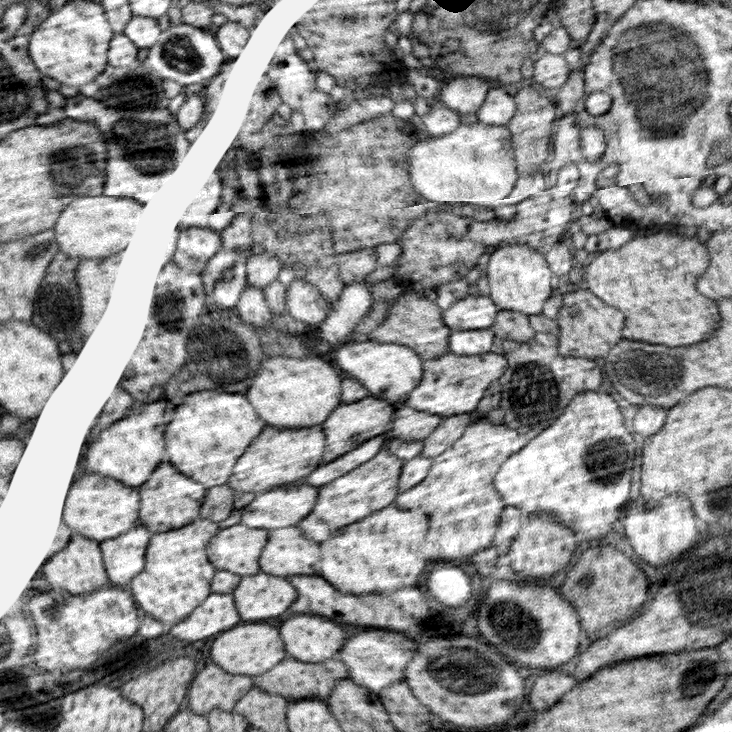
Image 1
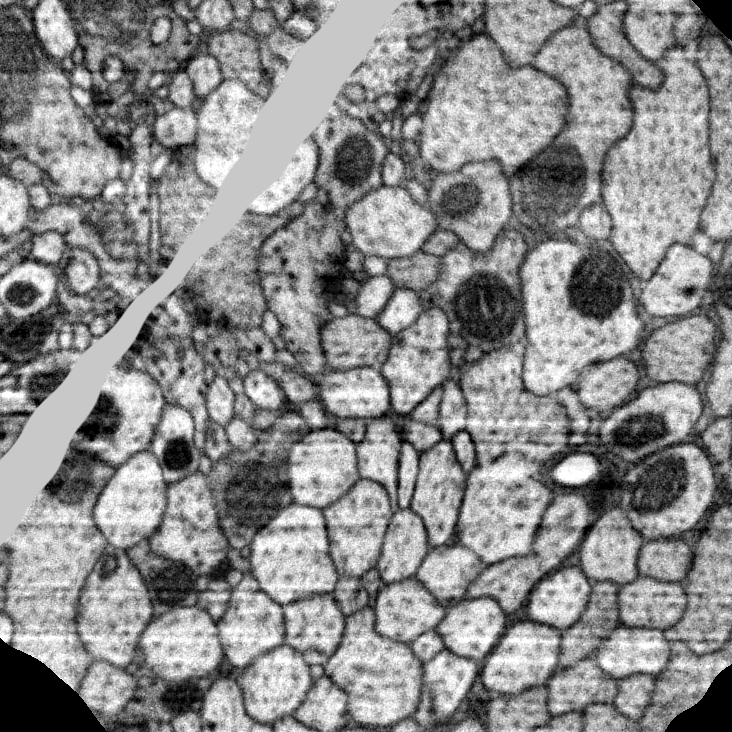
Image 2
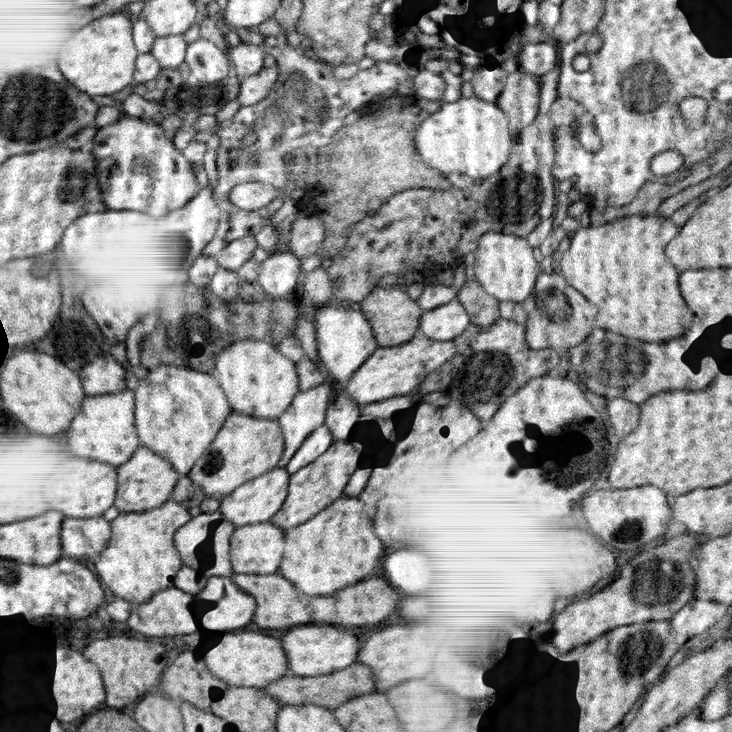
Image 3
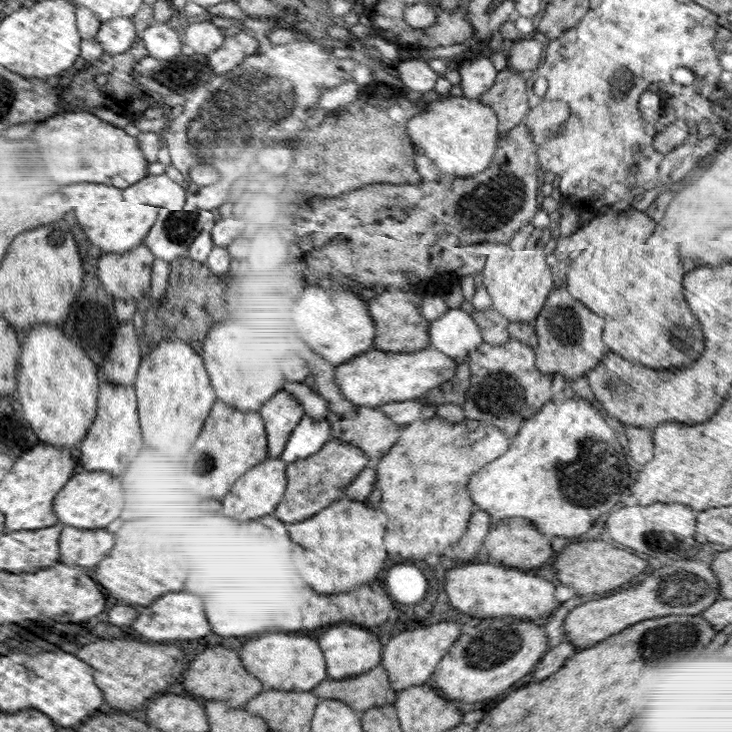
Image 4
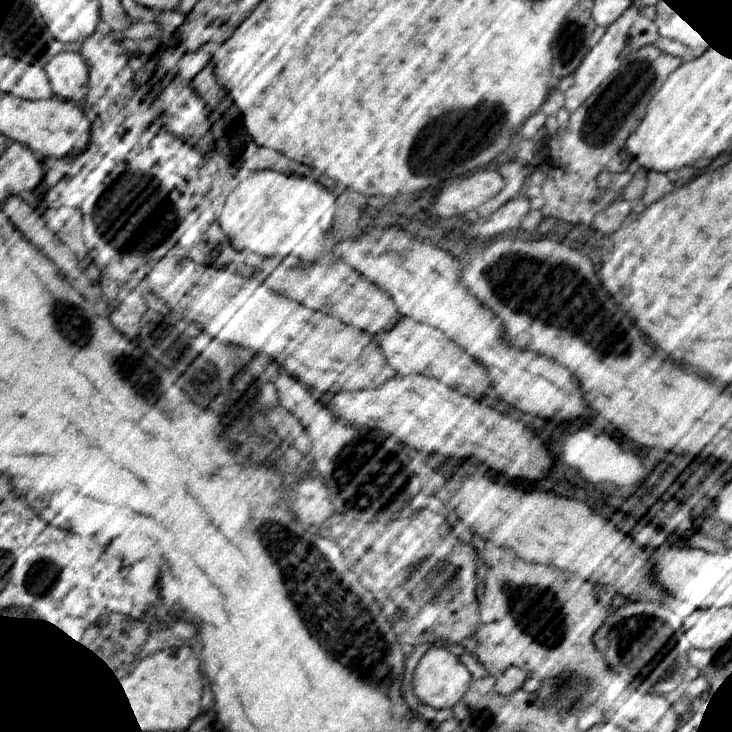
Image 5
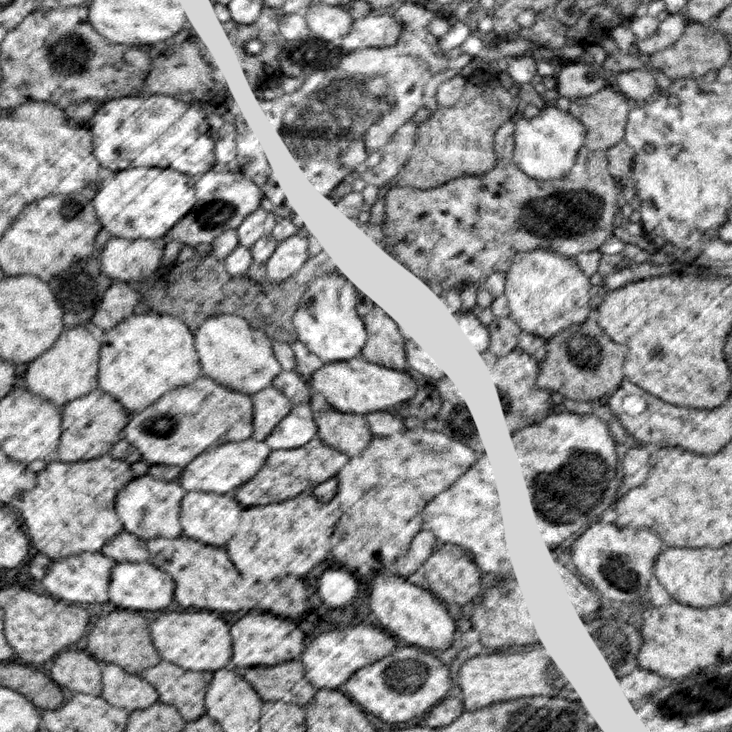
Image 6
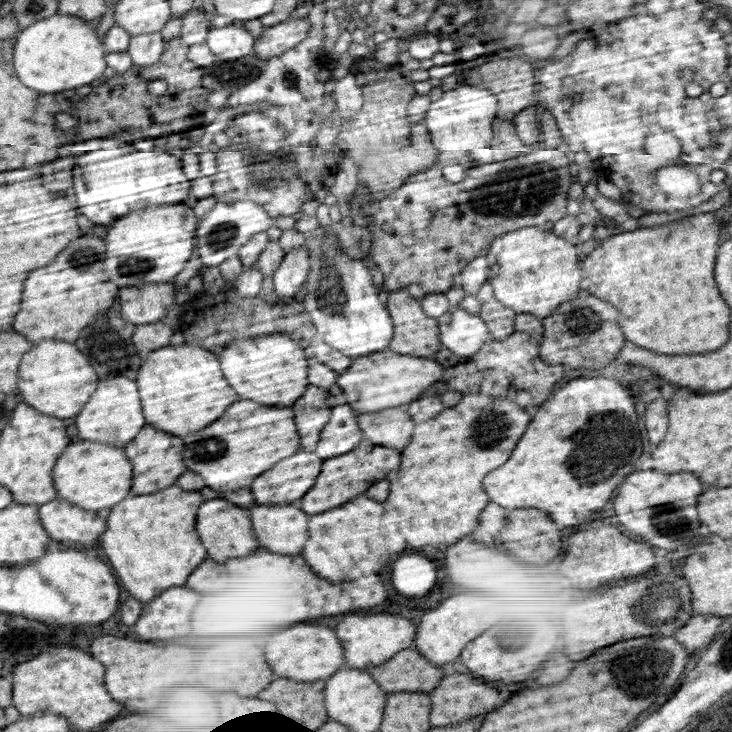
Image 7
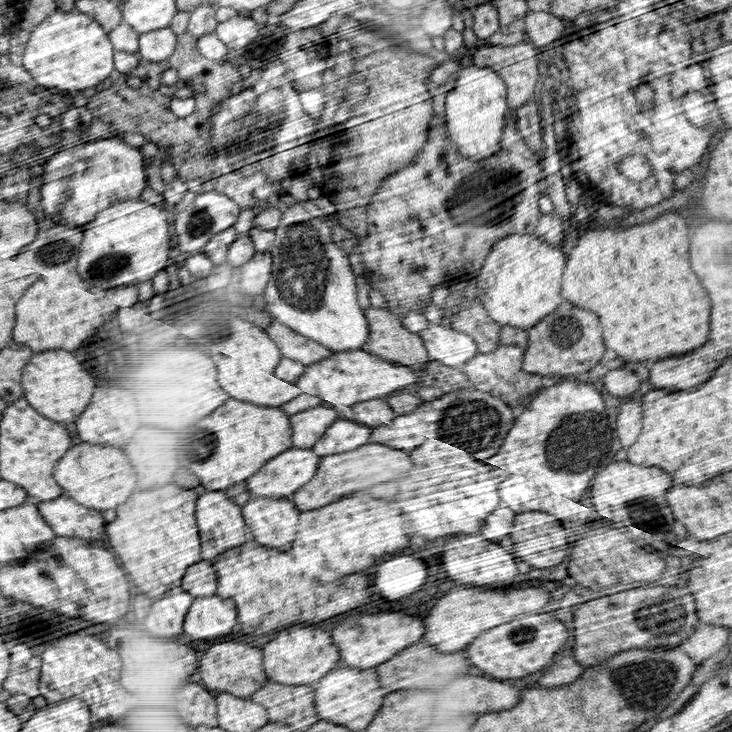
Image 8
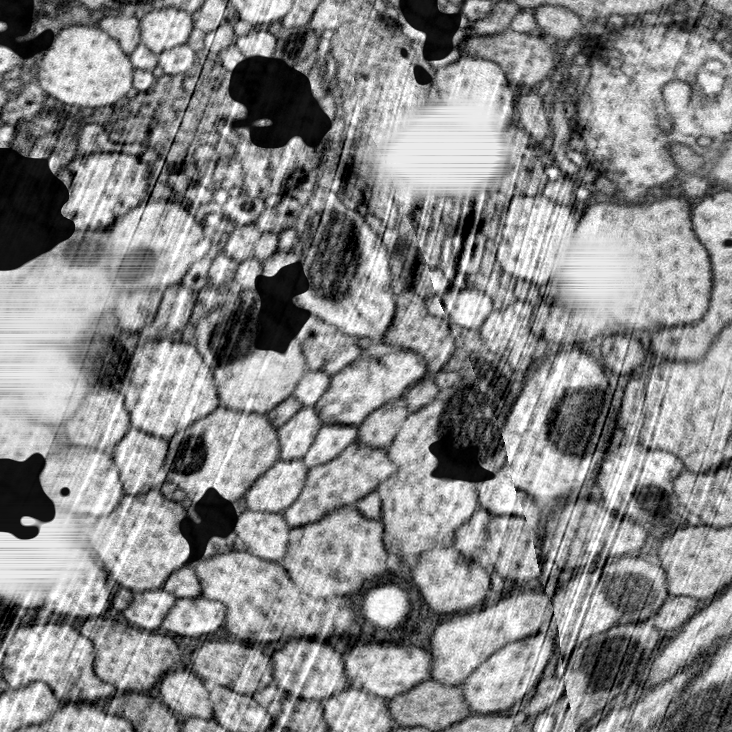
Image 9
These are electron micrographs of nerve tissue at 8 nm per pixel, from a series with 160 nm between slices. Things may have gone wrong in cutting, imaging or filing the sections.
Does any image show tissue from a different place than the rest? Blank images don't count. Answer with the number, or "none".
5

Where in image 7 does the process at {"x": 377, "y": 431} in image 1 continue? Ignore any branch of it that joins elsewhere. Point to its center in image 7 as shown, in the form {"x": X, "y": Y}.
{"x": 310, "y": 421}

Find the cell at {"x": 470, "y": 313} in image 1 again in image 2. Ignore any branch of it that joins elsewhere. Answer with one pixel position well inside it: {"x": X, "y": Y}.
{"x": 375, "y": 293}

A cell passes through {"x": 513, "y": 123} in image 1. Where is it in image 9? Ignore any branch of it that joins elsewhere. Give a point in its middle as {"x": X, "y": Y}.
{"x": 525, "y": 59}

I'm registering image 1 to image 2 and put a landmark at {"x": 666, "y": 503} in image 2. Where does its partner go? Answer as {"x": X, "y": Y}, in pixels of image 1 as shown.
{"x": 460, "y": 686}

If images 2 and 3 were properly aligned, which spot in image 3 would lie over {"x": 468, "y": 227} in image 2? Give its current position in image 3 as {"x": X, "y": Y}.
{"x": 540, "y": 320}

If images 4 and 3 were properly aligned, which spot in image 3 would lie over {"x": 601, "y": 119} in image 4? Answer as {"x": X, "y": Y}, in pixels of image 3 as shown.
{"x": 621, "y": 123}

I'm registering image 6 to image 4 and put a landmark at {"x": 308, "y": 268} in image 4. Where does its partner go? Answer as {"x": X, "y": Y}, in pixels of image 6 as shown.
{"x": 320, "y": 278}

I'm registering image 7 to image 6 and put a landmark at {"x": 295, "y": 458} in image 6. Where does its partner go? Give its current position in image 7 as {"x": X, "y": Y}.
{"x": 341, "y": 465}

